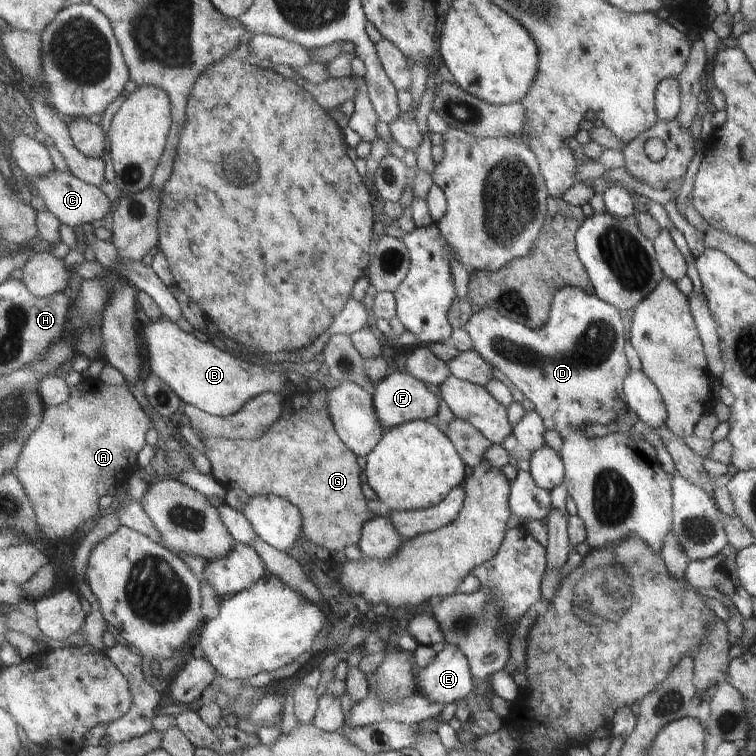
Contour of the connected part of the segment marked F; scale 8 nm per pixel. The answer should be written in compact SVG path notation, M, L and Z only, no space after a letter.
M394 372L394 374L388 376L378 384L377 394L374 396L376 410L382 418L382 424L390 429L438 416L440 414L440 400L442 398L434 390L430 390L430 386L426 382L406 372Z

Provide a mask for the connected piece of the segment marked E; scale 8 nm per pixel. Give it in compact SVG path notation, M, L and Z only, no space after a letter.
M449 643L438 654L436 662L420 670L420 674L418 674L418 693L430 698L432 702L440 702L446 706L466 700L474 692L474 688L477 687L475 685L479 685L479 681L473 674L472 664L470 664L468 656L462 652L462 648Z

